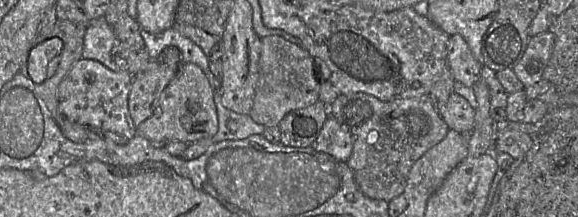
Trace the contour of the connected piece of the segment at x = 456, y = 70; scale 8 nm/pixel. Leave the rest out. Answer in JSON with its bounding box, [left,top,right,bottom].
[447,36,482,87]

